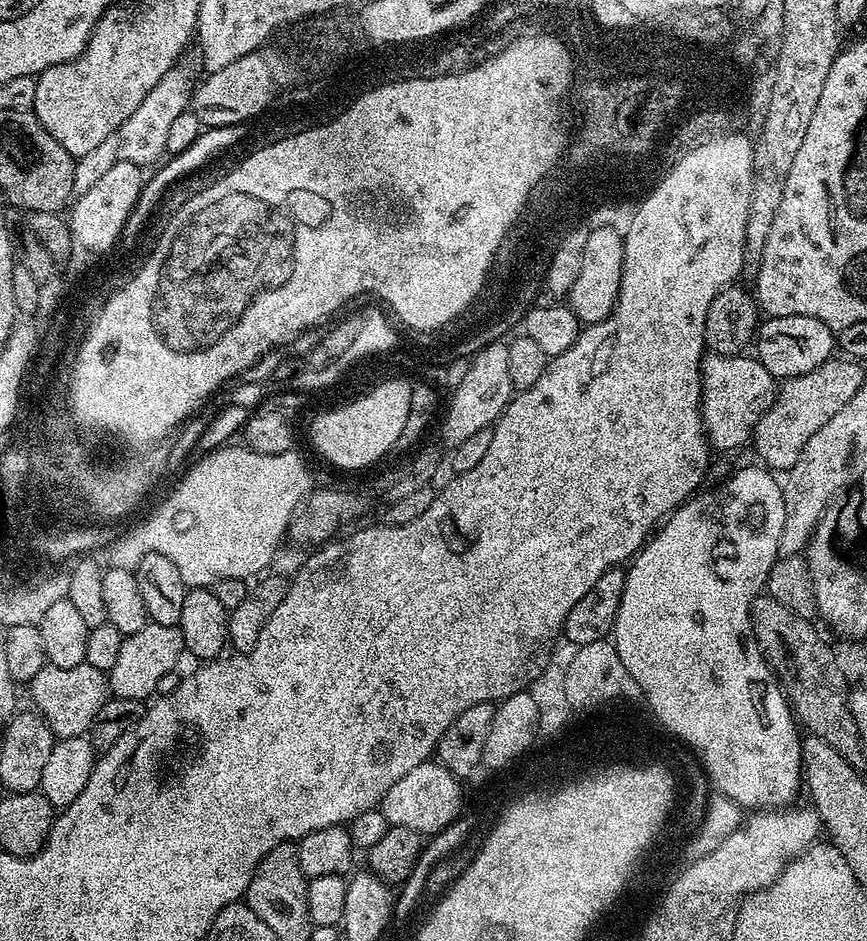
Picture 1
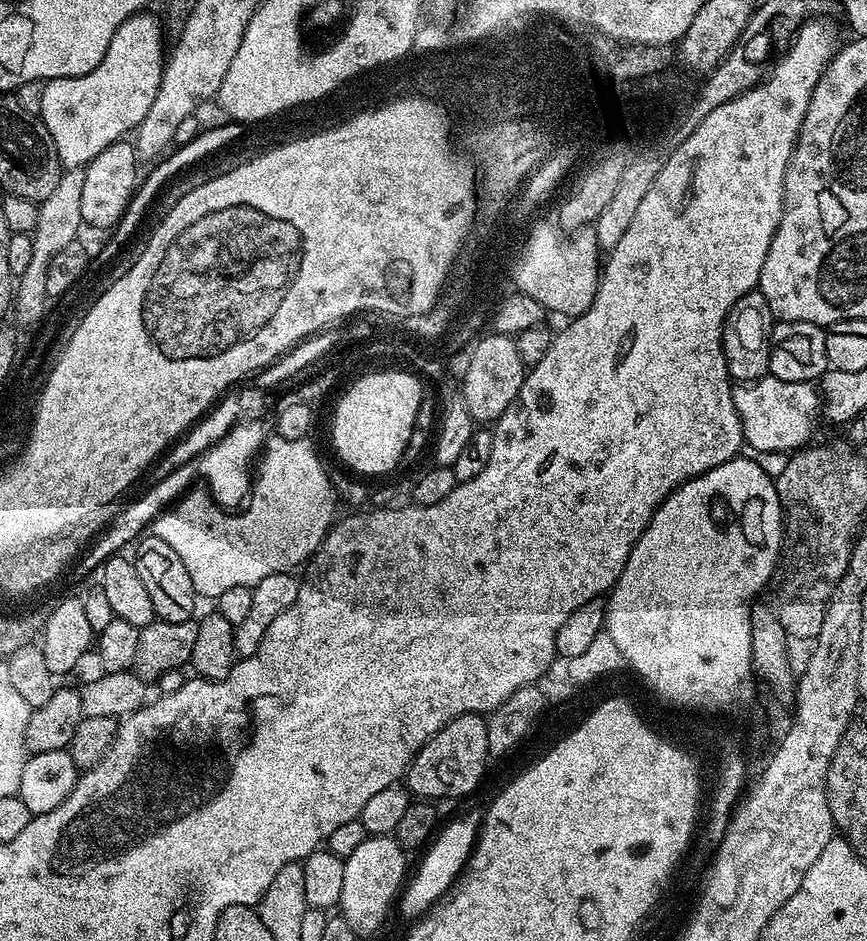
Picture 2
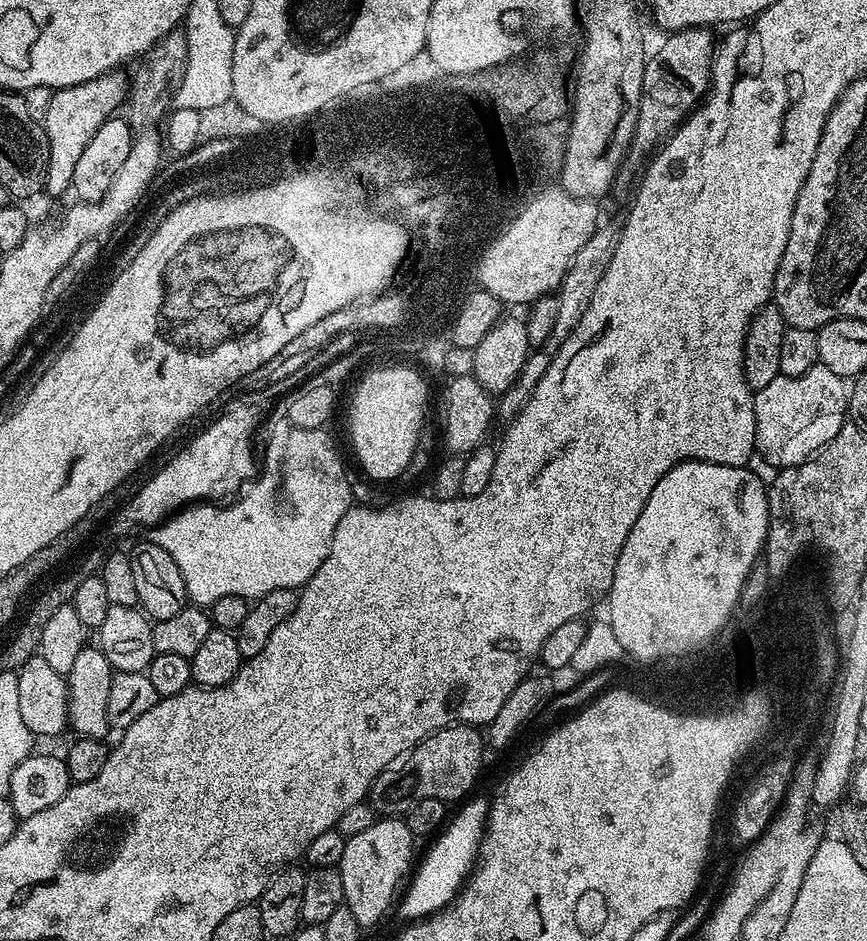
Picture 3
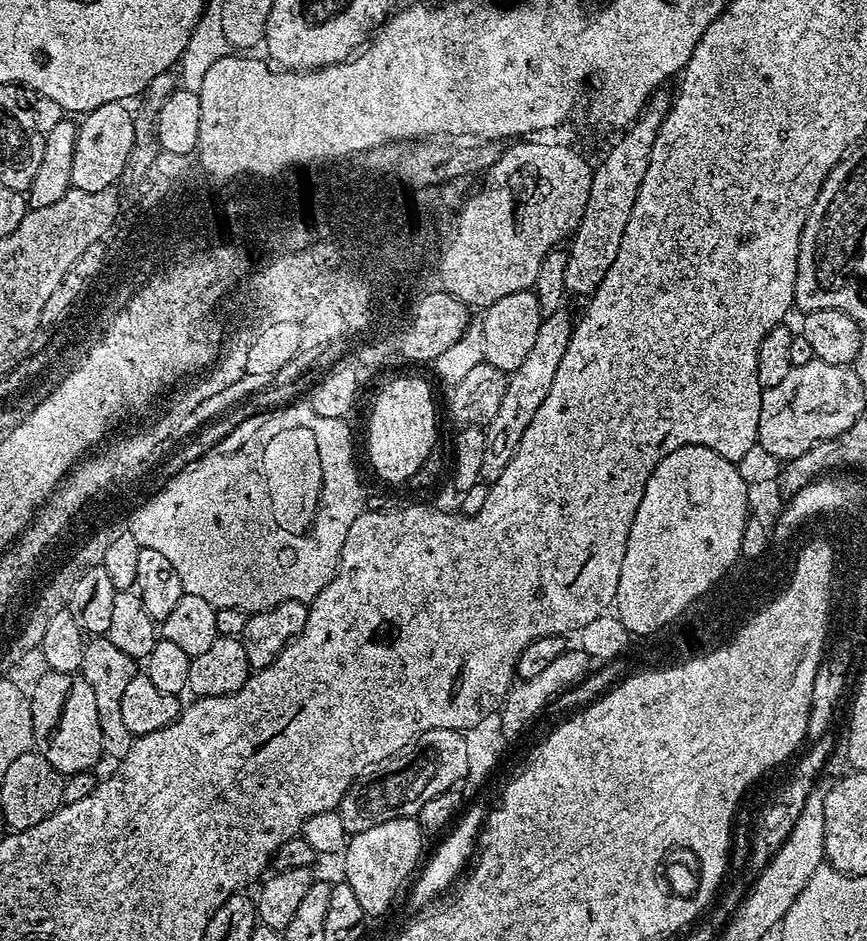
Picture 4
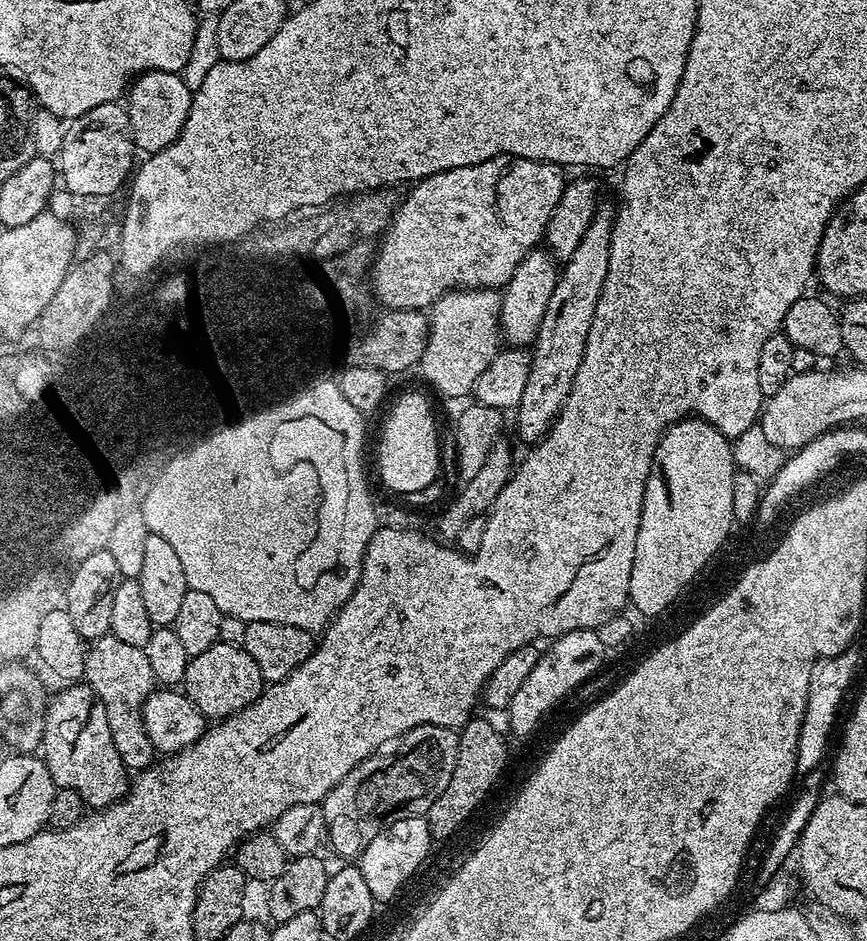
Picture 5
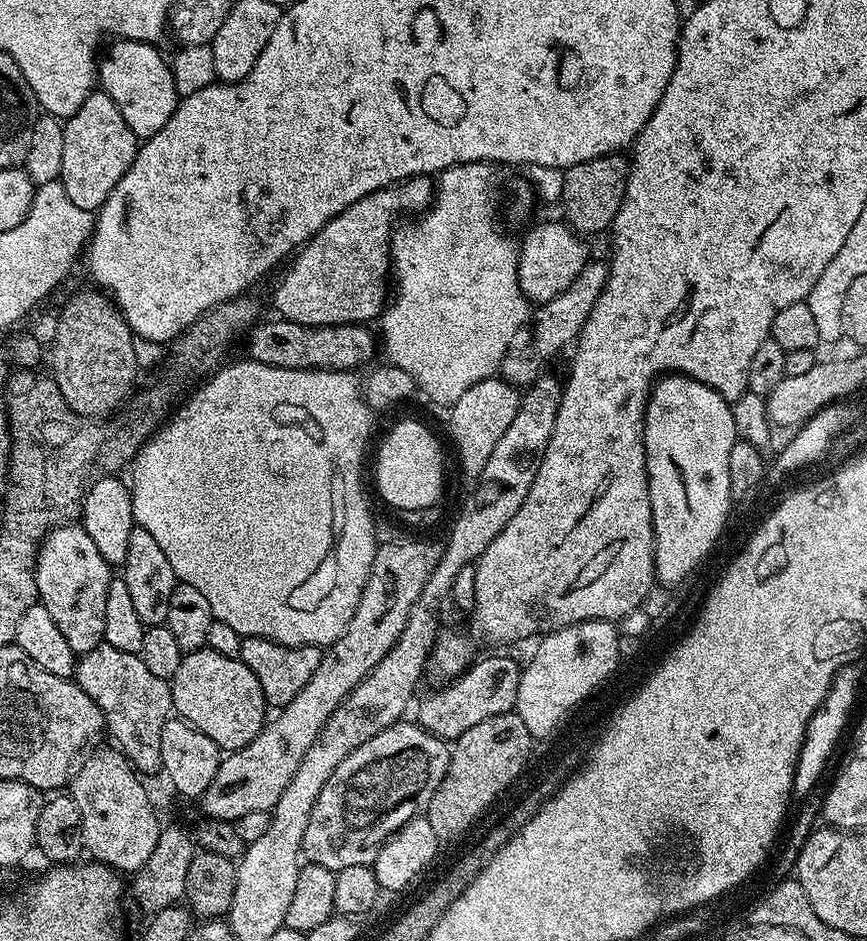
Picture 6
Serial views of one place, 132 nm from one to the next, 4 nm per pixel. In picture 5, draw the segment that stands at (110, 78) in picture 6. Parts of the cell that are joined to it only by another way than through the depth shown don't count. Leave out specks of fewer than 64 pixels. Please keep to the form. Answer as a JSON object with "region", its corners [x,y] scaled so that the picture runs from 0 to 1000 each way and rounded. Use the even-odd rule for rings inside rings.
{"region":[[[166,77],[152,86],[145,98],[152,152],[166,164],[191,159],[210,142],[219,121],[223,95],[215,91],[211,80],[201,77]]]}

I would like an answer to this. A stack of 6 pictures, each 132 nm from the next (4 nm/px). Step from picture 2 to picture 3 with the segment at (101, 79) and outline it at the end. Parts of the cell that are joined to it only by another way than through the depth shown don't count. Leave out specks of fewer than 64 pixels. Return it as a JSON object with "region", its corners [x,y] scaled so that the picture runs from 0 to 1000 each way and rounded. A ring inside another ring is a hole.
{"region":[[[142,75],[123,77],[112,85],[95,87],[84,94],[67,94],[60,99],[58,117],[53,117],[50,128],[51,141],[58,155],[58,176],[53,181],[51,204],[54,207],[69,208],[83,198],[85,175],[95,165],[95,159],[108,142],[113,142],[113,134],[118,130],[130,126],[136,116],[144,109],[149,100],[149,86],[143,85]]]}

